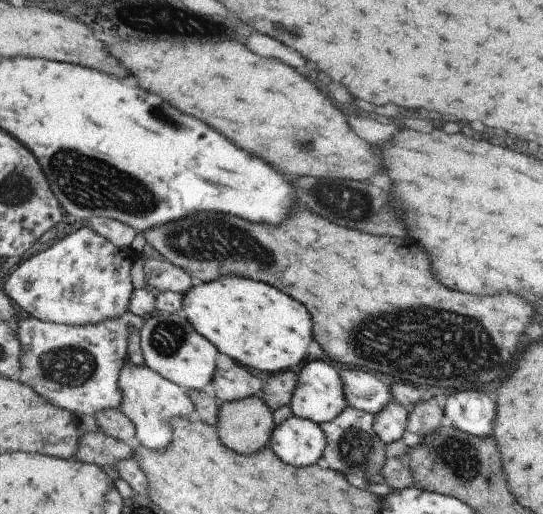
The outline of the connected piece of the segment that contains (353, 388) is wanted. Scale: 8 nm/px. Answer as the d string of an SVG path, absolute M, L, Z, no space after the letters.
M348 367L341 369L339 375L345 383L347 401L355 409L367 411L375 416L395 400L389 383L381 383L381 379L377 379L374 372Z

